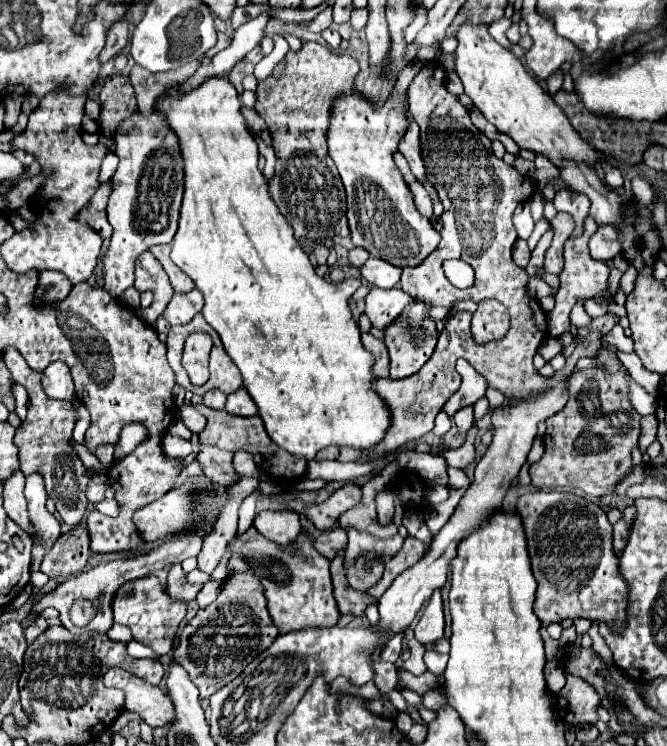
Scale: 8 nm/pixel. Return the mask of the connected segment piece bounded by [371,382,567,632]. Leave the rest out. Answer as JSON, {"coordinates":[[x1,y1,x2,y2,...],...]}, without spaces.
{"coordinates":[[561,382,555,388,549,388,549,392,543,392,531,400,523,400,523,402,515,404,513,408,499,408,493,412,493,416,491,416,493,426,495,426,493,442,475,468,475,480,465,490,459,506,455,508,453,516,449,518,449,522,435,534,429,550,419,558,419,562,415,562,411,568,401,572,393,580,393,584,383,592,383,596,379,598,381,622,371,628,383,628,387,632,405,630,417,616,423,602,427,602,435,590,443,588,449,566,451,566,453,558,457,556,459,542,463,538,467,538,469,534,477,532,479,528,483,528,489,522,489,516,495,512,495,508,501,508,503,498,505,498,507,490,511,488,511,482,517,478,521,466,527,460,527,454,529,454,535,434,537,434,537,424,541,420,545,420,547,416,559,412,557,408,561,408,565,404,565,400,567,400,567,392,565,392,565,384]]}

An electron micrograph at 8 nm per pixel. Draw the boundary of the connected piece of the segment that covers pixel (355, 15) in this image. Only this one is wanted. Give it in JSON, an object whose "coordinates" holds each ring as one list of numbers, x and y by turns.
{"coordinates":[[361,8,361,10,353,10,351,12,351,26,353,30,363,30,365,24,367,24,367,8]]}

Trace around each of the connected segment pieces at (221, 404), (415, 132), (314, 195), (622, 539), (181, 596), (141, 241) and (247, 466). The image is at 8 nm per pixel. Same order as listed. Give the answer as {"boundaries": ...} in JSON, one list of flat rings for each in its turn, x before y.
{"boundaries":[[[213,388,213,390,209,390,209,392,203,394,203,404,209,406,209,408,215,408,215,410,223,410,225,408,225,398,227,396,221,390]],[[409,122,401,142,399,142,399,152,407,158,411,172,419,182,425,180,425,166,421,160,421,148,419,148,419,126,415,122]],[[305,42,297,54,289,52,285,56,285,74,281,78,269,76,257,88,259,102,255,110,267,122,267,128,273,138,273,150,277,156,275,178,269,182,269,192,273,196,273,202,281,210,281,214,293,226,295,238,307,236,315,240,319,236,323,238,349,236,349,226,345,218,345,188,327,152,327,130,329,130,335,100,341,98,343,94,347,96,353,92,353,80,357,72,359,72,359,62,355,58,345,56,345,54,335,54,317,42]],[[621,518,615,526,613,526,613,548,615,548,615,554,621,556,625,544,627,544,627,536,629,536,629,524]],[[173,564,167,576,167,594,171,600,175,602,185,602,189,604,191,600,195,600,197,592,201,590,201,586,197,584,189,584,185,580,185,572,181,570,181,564]],[[139,112,127,120,123,120,117,128,115,138,115,154,119,156,119,168,113,174,113,194,107,206,107,218,113,226,113,238,109,252,103,258,105,266,105,290,119,298,129,286,133,286,133,274,135,274,135,260,141,252,149,250,155,244,167,244,173,240,177,232,177,220,179,220,179,206,183,196,183,160,181,152,175,140,175,134,171,134,171,128,167,128,167,122,157,116,155,112,145,118]],[[243,450,233,454,233,468,235,468,235,472,239,472,239,476,247,476,247,478,259,476,259,466,255,464,253,456]]]}

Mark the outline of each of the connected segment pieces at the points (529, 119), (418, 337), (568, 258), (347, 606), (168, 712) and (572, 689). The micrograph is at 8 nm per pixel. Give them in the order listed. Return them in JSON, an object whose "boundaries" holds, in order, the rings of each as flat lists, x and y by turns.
{"boundaries":[[[467,20,457,28,455,38,455,72,465,88,465,94,497,130,509,134,521,148,547,154,555,166,561,166,561,160,565,158,587,162,591,166,595,166,597,160,603,160,603,156,573,130,567,116,525,70,523,62,511,50,493,40,487,24,471,24]],[[413,300,411,308,407,308,407,312,399,316,399,320,395,320,395,324,391,324,391,328,387,328,387,332,383,334,385,334,385,346,391,356,391,378,393,380,407,378,419,372,421,366,431,358,435,344,437,344,437,336,439,336,435,322,429,320,429,306,419,304,419,300]],[[585,218,585,226,583,226,583,234,581,236,575,236,575,238,569,238,565,242,565,268,563,272,559,274,559,280,561,280,561,288,555,296,555,308,549,312,549,334,555,338,563,332,567,332,571,328,571,320,569,320,569,314,573,310,573,306,577,304,577,300,589,300,597,294,603,294,607,290,607,278,609,278,609,262,605,260,595,260,591,258,589,254,589,238,597,232,599,224,595,224,593,218]],[[337,552,337,556,331,560,331,580,333,580,333,596,343,616,353,614,355,618,363,618,365,608,369,604,377,604,377,598,349,586,343,570,343,552]],[[109,668,103,676,105,686,119,688,125,694,125,710,135,712,147,722,151,728,163,726,175,720,175,710,171,708,171,700,157,686,143,682,141,678,129,674,123,668]],[[567,676,567,684,563,690,557,694,557,714,563,718,563,722,571,726,581,726,581,724,595,724,597,722,597,706,599,706,599,696,579,676]]]}

